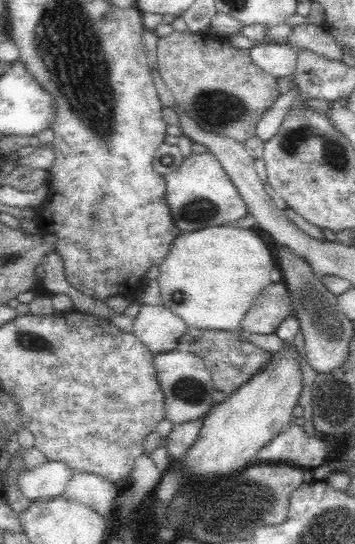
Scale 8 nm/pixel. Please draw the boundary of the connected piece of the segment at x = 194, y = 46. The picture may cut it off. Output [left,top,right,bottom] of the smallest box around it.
[157,31,281,143]

